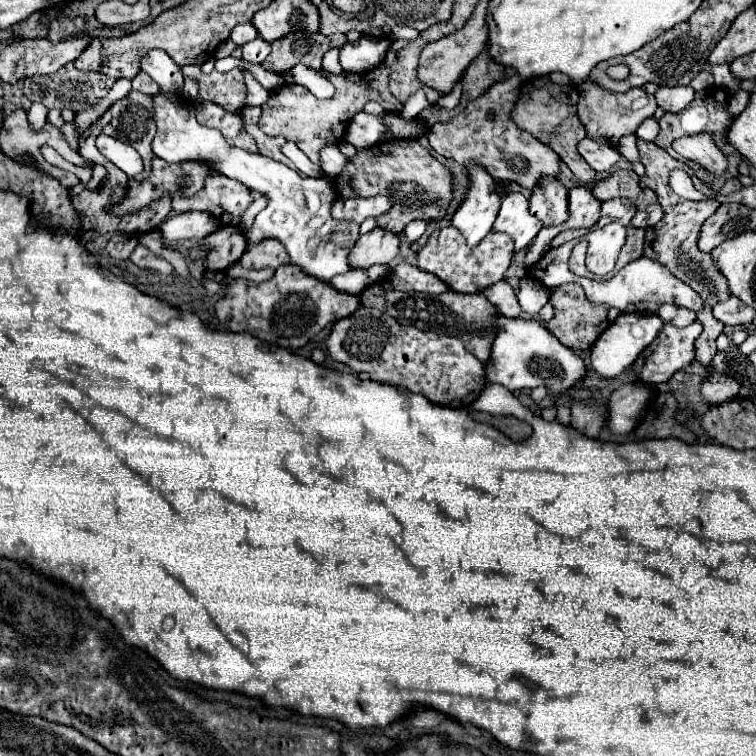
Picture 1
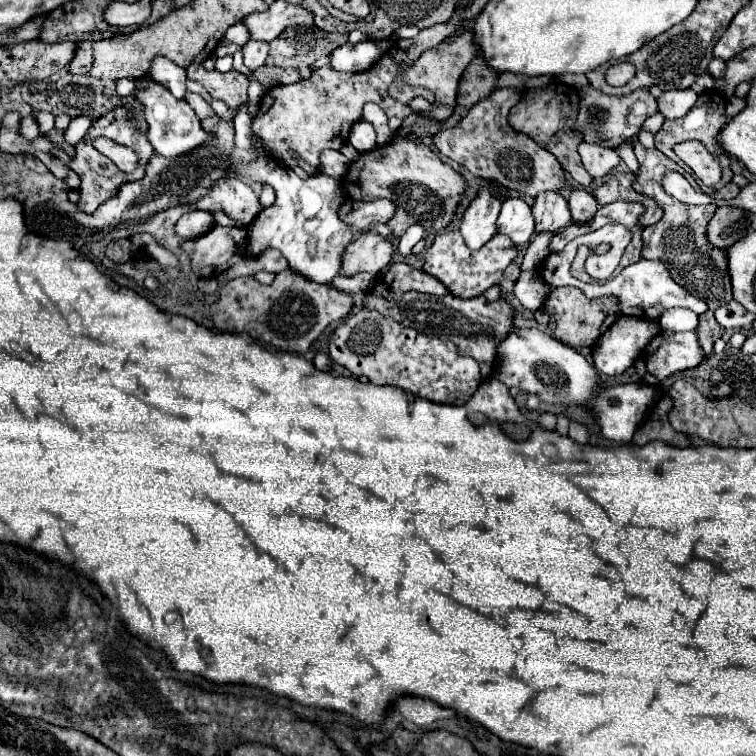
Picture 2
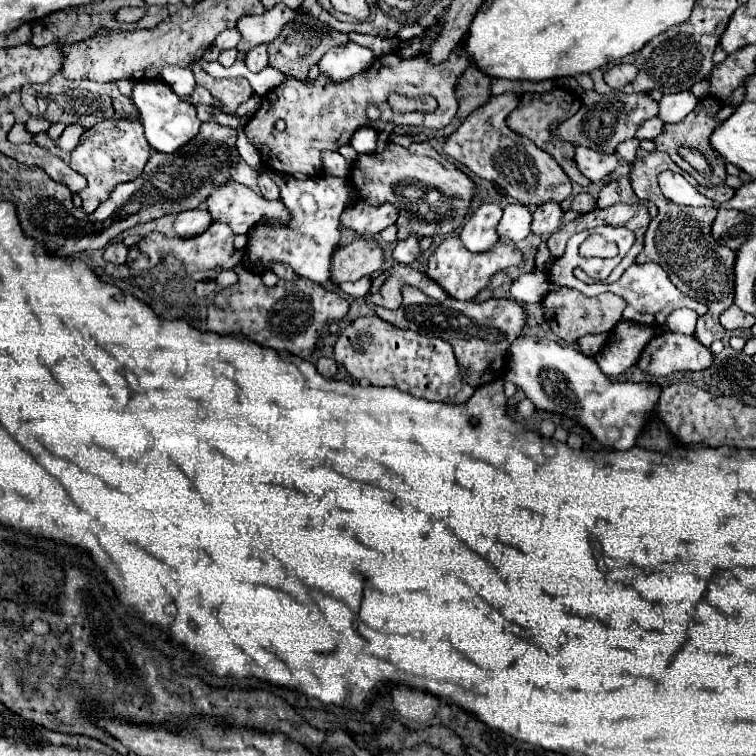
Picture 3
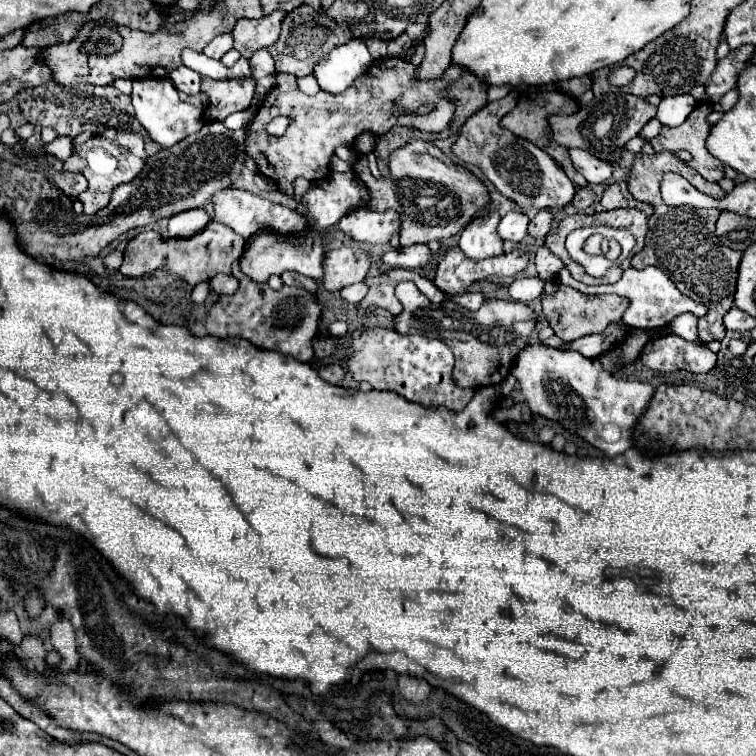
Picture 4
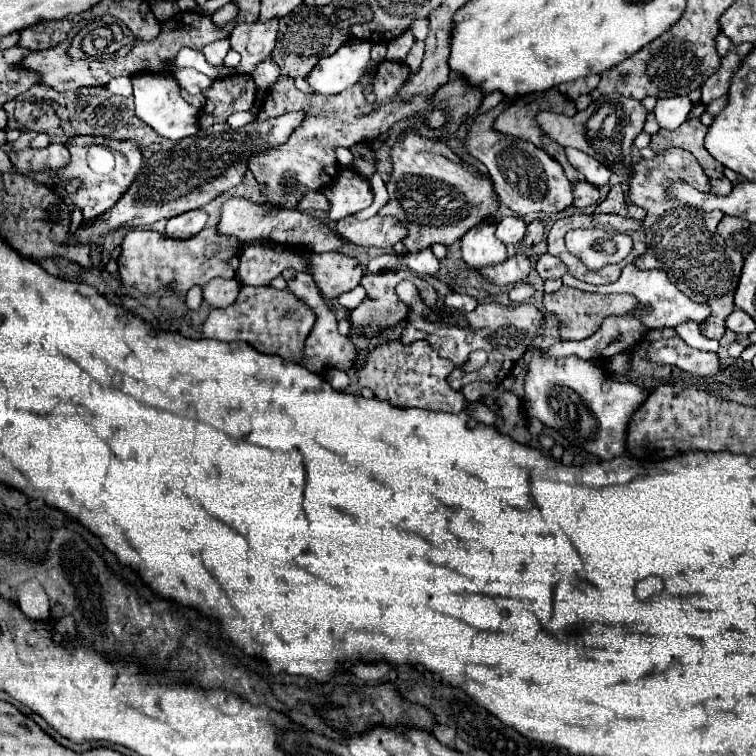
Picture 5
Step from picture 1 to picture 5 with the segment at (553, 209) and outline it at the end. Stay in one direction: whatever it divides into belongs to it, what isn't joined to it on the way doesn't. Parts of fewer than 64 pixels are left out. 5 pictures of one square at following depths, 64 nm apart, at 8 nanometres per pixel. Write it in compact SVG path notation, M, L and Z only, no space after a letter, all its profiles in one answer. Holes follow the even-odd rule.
M532 220L522 242L524 242L526 246L536 246L536 244L540 244L542 236L544 236L544 224L542 224L542 220Z

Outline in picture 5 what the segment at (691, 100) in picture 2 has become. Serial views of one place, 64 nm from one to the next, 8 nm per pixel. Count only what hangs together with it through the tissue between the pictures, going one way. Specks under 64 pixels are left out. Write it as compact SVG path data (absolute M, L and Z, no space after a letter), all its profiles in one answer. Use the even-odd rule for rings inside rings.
M676 96L676 98L666 98L666 100L658 100L654 106L654 116L658 120L658 124L666 130L676 130L688 116L692 108L692 102L688 100L688 96Z

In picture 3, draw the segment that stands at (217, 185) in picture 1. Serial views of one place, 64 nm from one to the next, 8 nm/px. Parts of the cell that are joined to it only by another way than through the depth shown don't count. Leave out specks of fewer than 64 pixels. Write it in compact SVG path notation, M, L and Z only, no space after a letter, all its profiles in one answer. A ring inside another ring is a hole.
M232 180L220 186L206 202L214 222L228 224L236 234L248 234L252 226L268 218L276 218L280 222L290 218L288 208L280 204L280 200L266 200L254 190Z

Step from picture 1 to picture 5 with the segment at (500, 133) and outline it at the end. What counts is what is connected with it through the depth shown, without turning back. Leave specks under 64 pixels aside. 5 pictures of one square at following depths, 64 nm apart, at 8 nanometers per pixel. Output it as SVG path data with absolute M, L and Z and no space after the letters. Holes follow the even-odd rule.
M508 100L500 102L488 114L482 114L476 118L476 122L472 124L472 130L468 134L468 140L466 140L466 150L474 158L484 162L484 166L488 168L488 174L494 182L494 188L500 196L500 202L506 204L514 212L514 216L522 218L530 212L554 214L554 212L566 210L568 206L572 206L572 192L570 192L572 186L570 186L570 180L566 178L562 166L554 158L550 158L544 150L536 148L534 144L500 134L492 128L494 118L498 116L498 112L502 112L502 108L506 108L506 104L508 104Z

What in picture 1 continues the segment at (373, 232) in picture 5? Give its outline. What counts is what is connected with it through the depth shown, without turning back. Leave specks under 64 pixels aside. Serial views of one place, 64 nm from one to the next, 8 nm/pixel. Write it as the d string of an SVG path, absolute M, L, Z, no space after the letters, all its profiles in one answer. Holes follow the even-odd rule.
M374 196L374 198L338 198L332 206L332 216L340 220L350 220L362 224L366 218L378 218L392 208L390 198Z

